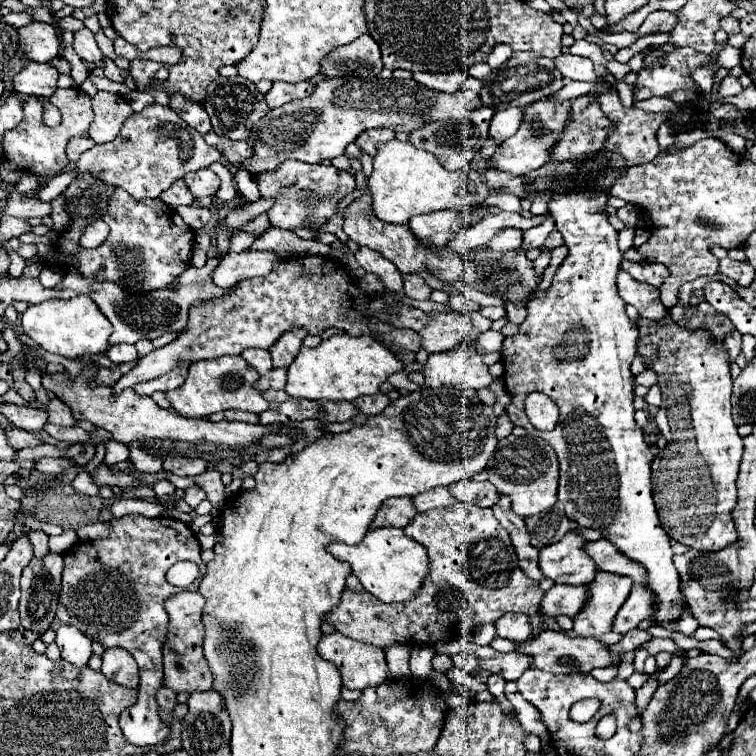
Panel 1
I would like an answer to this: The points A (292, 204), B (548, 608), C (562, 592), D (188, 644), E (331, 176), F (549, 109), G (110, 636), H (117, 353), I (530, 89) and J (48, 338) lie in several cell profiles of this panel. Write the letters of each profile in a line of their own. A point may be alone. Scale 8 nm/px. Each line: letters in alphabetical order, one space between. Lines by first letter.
A E
B C
D
F
G
H
I
J

